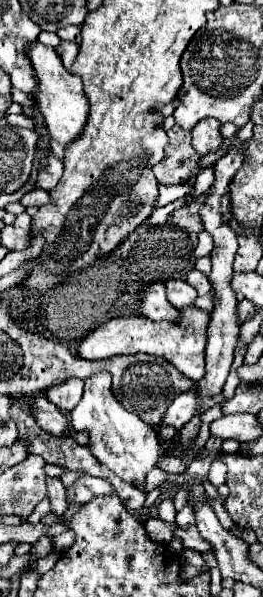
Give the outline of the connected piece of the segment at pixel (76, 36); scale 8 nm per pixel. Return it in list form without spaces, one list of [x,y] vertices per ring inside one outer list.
[[[67,25],[67,27],[63,27],[59,33],[57,33],[61,39],[67,39],[67,41],[75,41],[75,43],[79,43],[81,41],[81,27],[77,27],[77,25]]]

